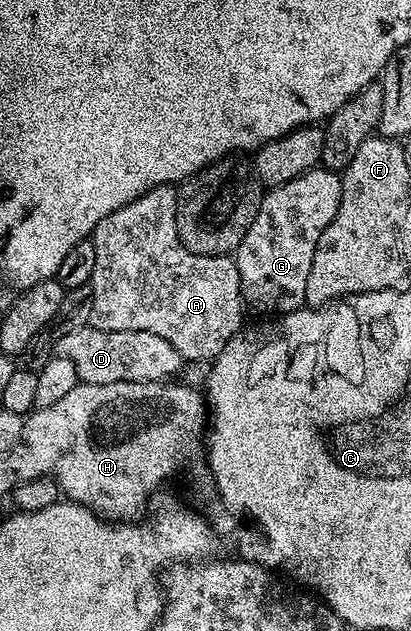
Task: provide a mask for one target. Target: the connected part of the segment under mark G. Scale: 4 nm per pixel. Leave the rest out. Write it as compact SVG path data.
M317 167L300 174L300 178L292 178L292 182L284 182L284 186L269 189L260 202L260 210L248 226L248 234L240 242L238 251L232 258L236 262L236 270L240 274L240 290L242 302L247 309L259 312L262 318L281 318L296 312L306 304L306 287L308 286L308 270L312 270L312 254L316 254L316 242L320 242L320 234L336 218L336 210L342 197L342 178L339 173L328 168Z

